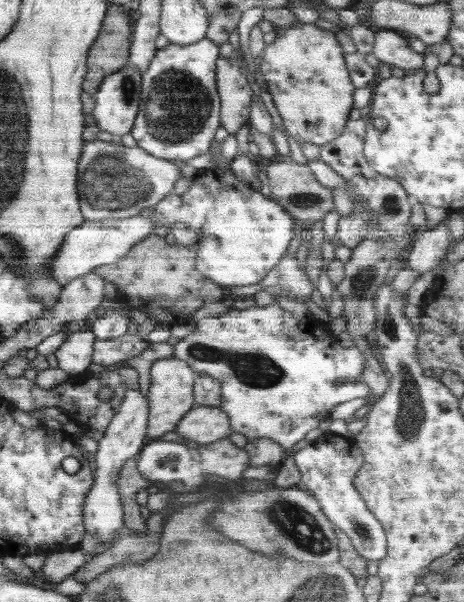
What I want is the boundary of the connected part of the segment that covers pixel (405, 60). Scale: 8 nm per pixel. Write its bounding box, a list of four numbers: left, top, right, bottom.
[372,30,426,69]

